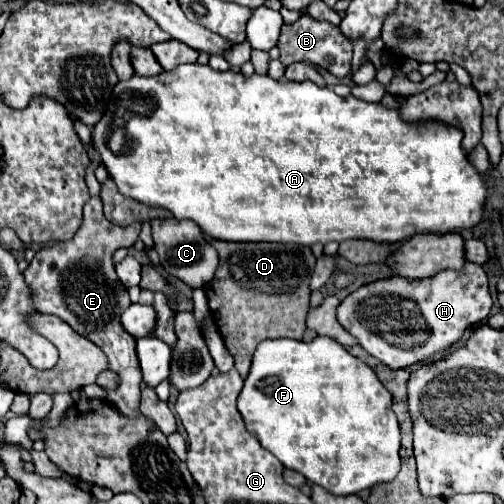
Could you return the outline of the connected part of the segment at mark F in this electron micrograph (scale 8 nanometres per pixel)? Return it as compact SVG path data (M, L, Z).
M316 336L310 342L290 338L262 340L238 396L238 410L248 430L258 436L260 444L286 468L304 474L308 482L320 484L336 496L356 494L374 484L390 482L398 474L400 428L390 404L392 396L374 376L374 370L326 336Z

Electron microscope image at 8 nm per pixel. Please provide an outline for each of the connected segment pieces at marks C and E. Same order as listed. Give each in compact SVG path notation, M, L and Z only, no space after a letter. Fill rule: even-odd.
M164 220L152 222L152 238L154 238L154 250L160 256L162 268L186 282L192 288L202 288L208 284L216 272L218 266L218 252L206 242L204 234L192 220Z
M90 198L84 206L84 222L68 242L44 246L36 252L34 260L24 270L24 280L30 288L34 308L42 314L54 314L68 322L78 334L92 340L108 358L108 368L120 378L118 388L106 390L106 400L114 402L128 418L138 416L140 382L142 372L138 368L138 356L134 352L136 338L130 336L120 322L122 312L132 304L126 288L114 272L112 252L122 246L132 246L138 240L140 224L128 228L114 226L102 214L102 200Z

